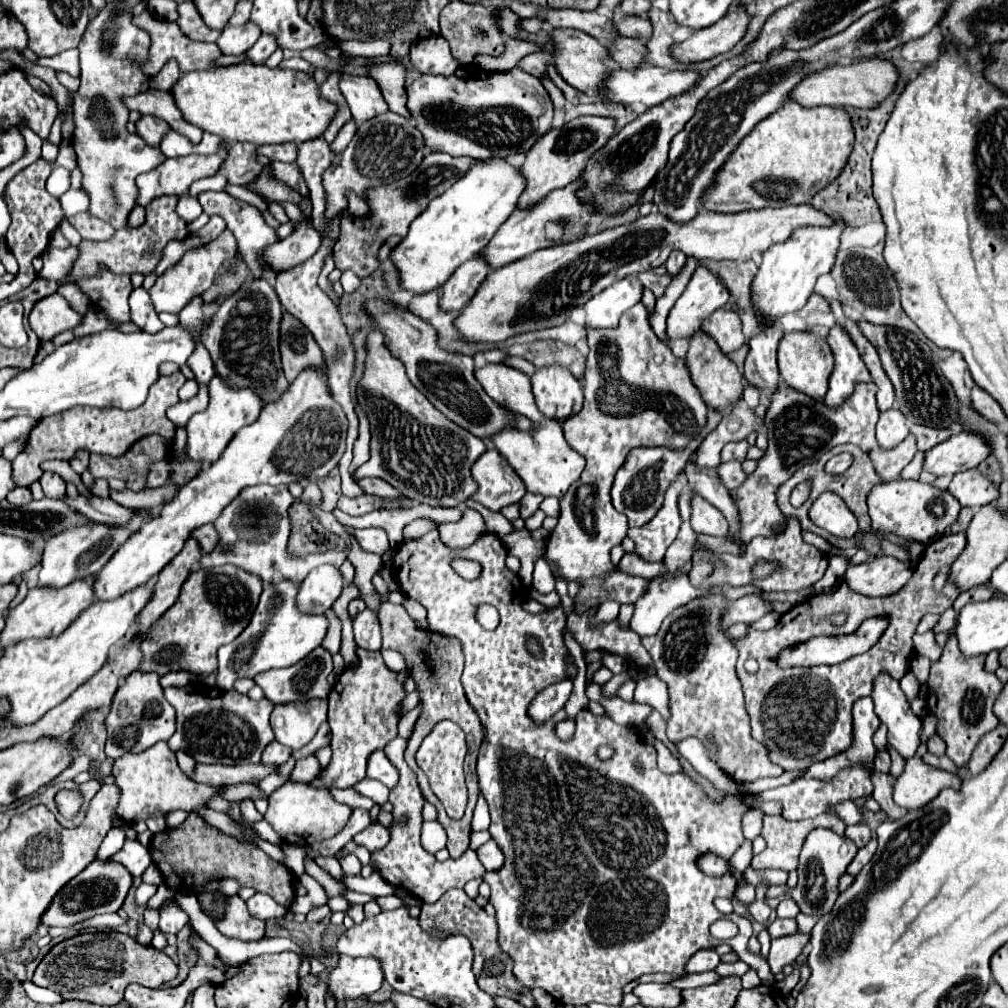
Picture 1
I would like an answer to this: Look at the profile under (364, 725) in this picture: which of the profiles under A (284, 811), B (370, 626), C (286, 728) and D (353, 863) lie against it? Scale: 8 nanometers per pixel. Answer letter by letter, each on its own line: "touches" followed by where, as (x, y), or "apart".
A: touches (317, 787)
B: touches (368, 650)
C: touches (327, 708)
D: apart

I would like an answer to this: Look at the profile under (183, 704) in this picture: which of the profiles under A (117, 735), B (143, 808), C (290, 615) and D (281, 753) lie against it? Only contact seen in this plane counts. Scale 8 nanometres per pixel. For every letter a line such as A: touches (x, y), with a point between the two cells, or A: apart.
A: touches (174, 710)
B: touches (170, 748)
C: touches (222, 689)
D: touches (264, 749)

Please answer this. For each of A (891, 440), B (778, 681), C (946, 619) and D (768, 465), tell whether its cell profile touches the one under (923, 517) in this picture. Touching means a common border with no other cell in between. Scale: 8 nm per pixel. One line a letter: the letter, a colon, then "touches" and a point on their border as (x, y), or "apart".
A: apart
B: touches (933, 539)
C: apart
D: touches (891, 480)

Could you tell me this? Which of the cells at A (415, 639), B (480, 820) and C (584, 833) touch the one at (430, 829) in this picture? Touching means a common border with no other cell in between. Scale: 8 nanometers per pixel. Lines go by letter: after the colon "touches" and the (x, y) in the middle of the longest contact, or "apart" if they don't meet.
A: touches (444, 830)
B: apart
C: touches (421, 842)

